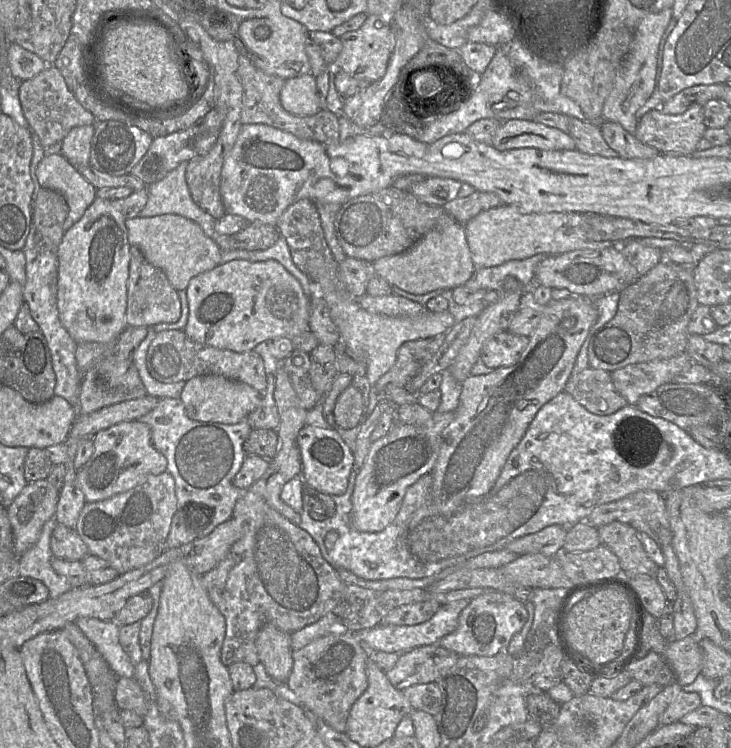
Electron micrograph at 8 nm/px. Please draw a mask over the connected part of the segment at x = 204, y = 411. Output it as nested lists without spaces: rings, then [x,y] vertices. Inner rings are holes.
[[[212,374],[188,380],[180,397],[187,416],[192,420],[223,424],[236,424],[247,418],[248,414],[260,405],[261,399],[261,394],[250,385]]]

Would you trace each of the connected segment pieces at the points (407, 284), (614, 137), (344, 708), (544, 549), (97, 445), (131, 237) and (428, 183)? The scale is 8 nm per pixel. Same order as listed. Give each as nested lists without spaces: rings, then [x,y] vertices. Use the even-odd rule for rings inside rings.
[[[447,213],[441,216],[439,225],[418,239],[408,250],[381,257],[373,262],[373,267],[391,286],[412,294],[425,294],[438,289],[453,290],[463,286],[475,272],[464,225]]]
[[[605,121],[600,128],[606,143],[624,159],[651,159],[660,152],[638,140],[620,124]]]
[[[353,632],[327,634],[294,650],[289,688],[319,719],[338,732],[345,732],[350,709],[368,687],[366,662],[369,651]]]
[[[550,525],[544,529],[521,538],[515,539],[506,545],[505,549],[519,556],[540,553],[554,557],[563,548],[568,528],[561,525]]]
[[[139,420],[116,424],[93,437],[94,452],[89,461],[77,470],[77,483],[86,502],[93,503],[126,492],[150,476],[167,471],[167,459],[152,443],[149,425]]]
[[[176,214],[126,219],[128,241],[138,247],[144,257],[162,270],[174,289],[186,290],[190,280],[221,264],[222,251],[194,221]]]
[[[425,177],[422,181],[413,184],[409,192],[420,202],[432,206],[443,206],[456,199],[462,182],[442,177]]]

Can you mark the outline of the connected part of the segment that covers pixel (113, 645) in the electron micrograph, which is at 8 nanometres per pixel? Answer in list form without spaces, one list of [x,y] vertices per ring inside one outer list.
[[[82,617],[76,625],[100,652],[117,678],[133,678],[135,666],[119,642],[120,627],[114,621]]]

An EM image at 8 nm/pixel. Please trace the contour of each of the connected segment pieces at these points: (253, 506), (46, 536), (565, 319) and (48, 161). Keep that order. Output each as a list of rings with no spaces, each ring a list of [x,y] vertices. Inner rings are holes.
[[[249,490],[243,491],[234,506],[232,517],[243,519],[247,530],[233,544],[226,557],[202,576],[202,582],[211,601],[225,618],[221,662],[225,666],[244,662],[254,667],[260,662],[256,638],[265,624],[292,634],[331,611],[341,618],[341,599],[346,583],[339,577],[337,569],[324,559],[312,536],[269,506],[262,497]]]
[[[54,518],[48,520],[41,530],[36,543],[19,557],[19,576],[30,577],[43,582],[49,589],[49,599],[57,598],[72,589],[71,585],[52,568],[54,558],[50,539],[57,522]]]
[[[533,287],[525,288],[521,296],[521,307],[532,308],[541,314],[538,325],[529,336],[526,350],[514,365],[496,368],[485,375],[470,375],[462,384],[455,418],[442,433],[439,456],[431,471],[432,502],[435,503],[435,510],[441,515],[452,516],[471,499],[485,496],[491,490],[510,453],[525,435],[537,412],[564,391],[579,350],[598,318],[597,308],[590,298],[570,296],[555,301],[551,299],[548,304],[540,305],[534,300]]]
[[[62,154],[44,156],[37,166],[36,176],[41,187],[65,197],[69,206],[63,224],[65,232],[82,218],[97,198],[96,188]]]

